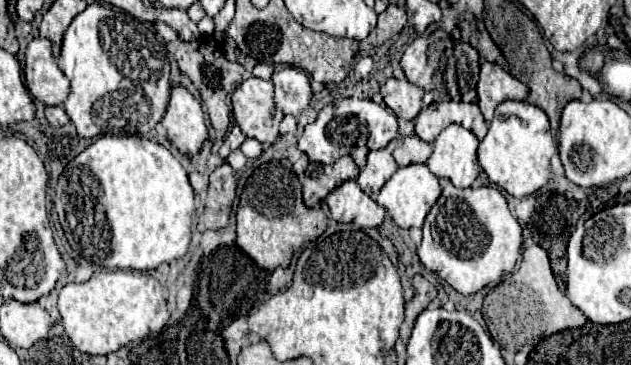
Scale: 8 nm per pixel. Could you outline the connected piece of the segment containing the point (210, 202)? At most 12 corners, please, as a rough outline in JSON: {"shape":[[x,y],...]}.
{"shape":[[228,163],[210,173],[198,231],[230,221],[236,177]]}

